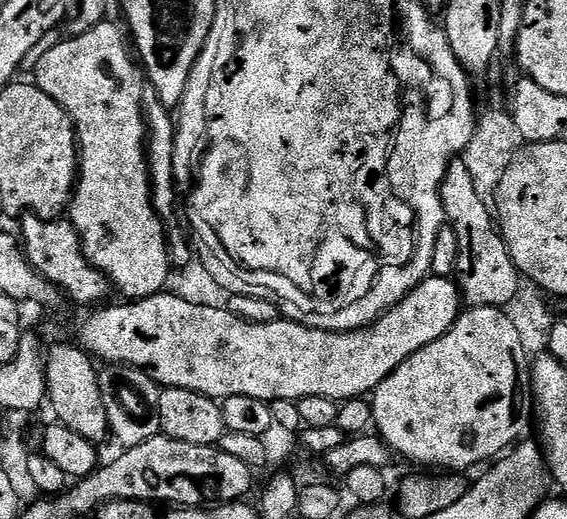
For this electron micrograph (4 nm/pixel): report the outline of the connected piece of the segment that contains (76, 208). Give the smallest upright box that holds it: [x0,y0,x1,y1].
[32,19,172,299]

